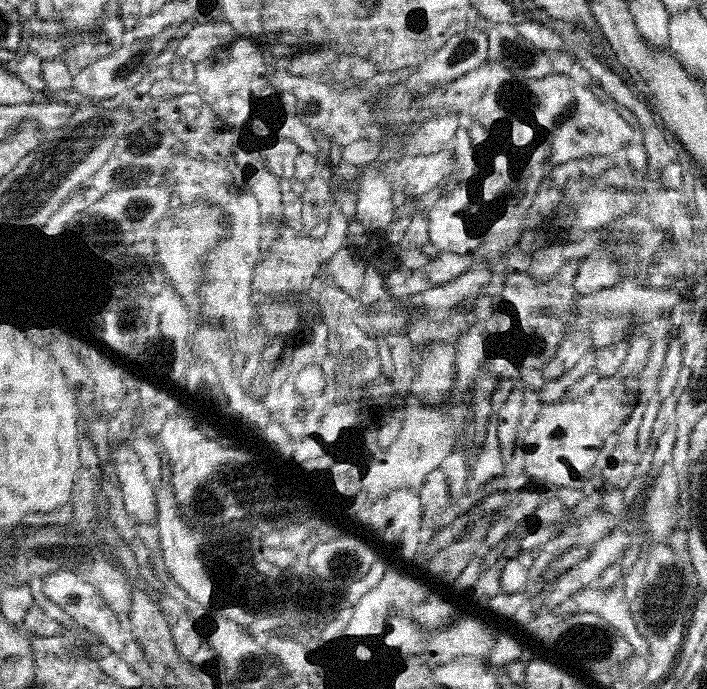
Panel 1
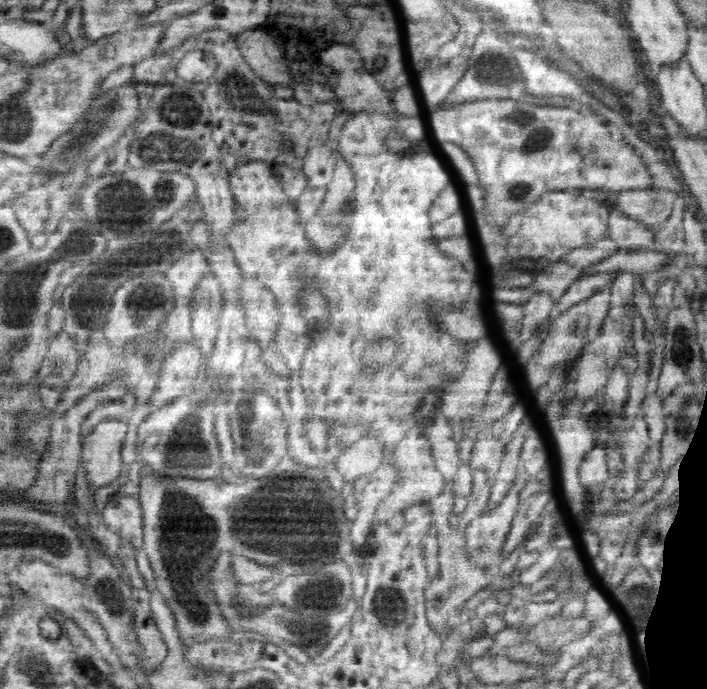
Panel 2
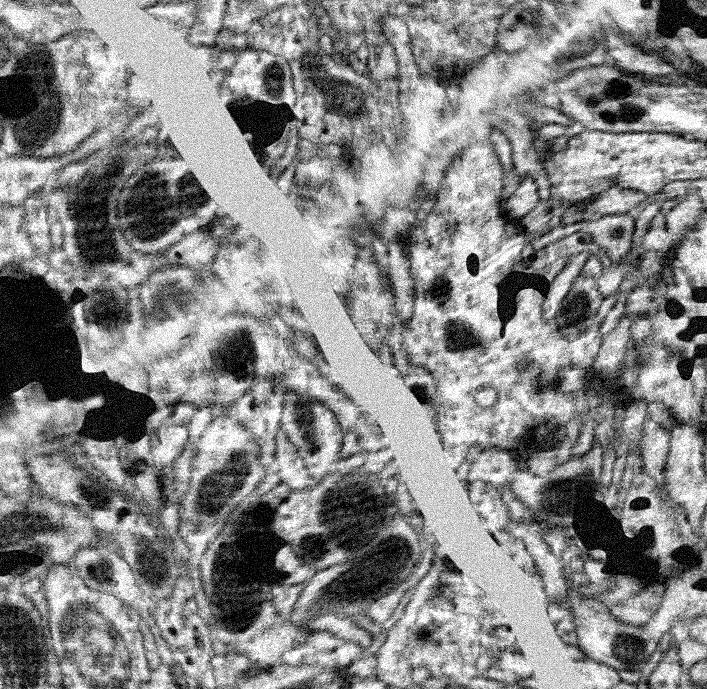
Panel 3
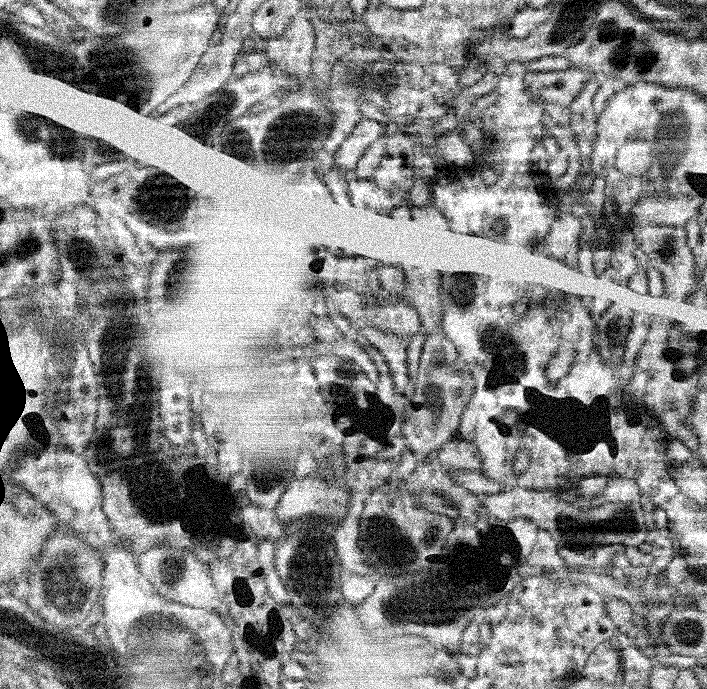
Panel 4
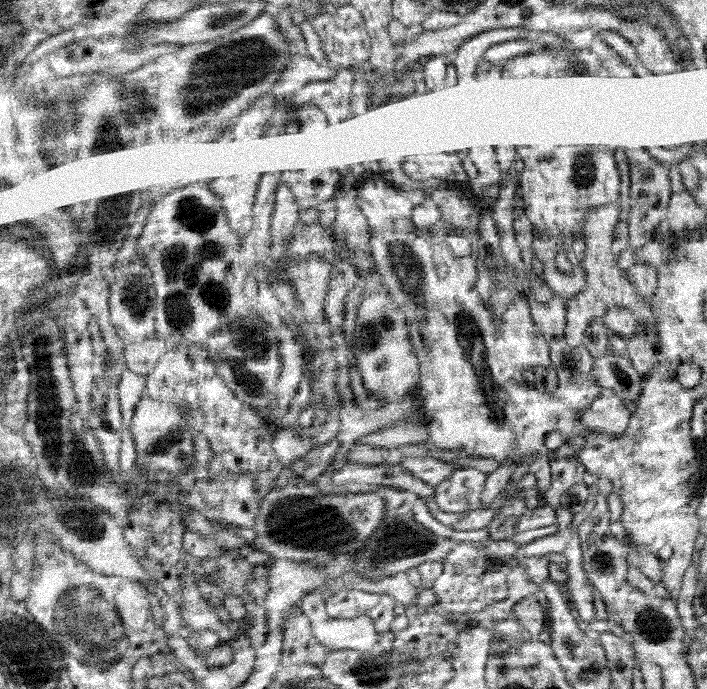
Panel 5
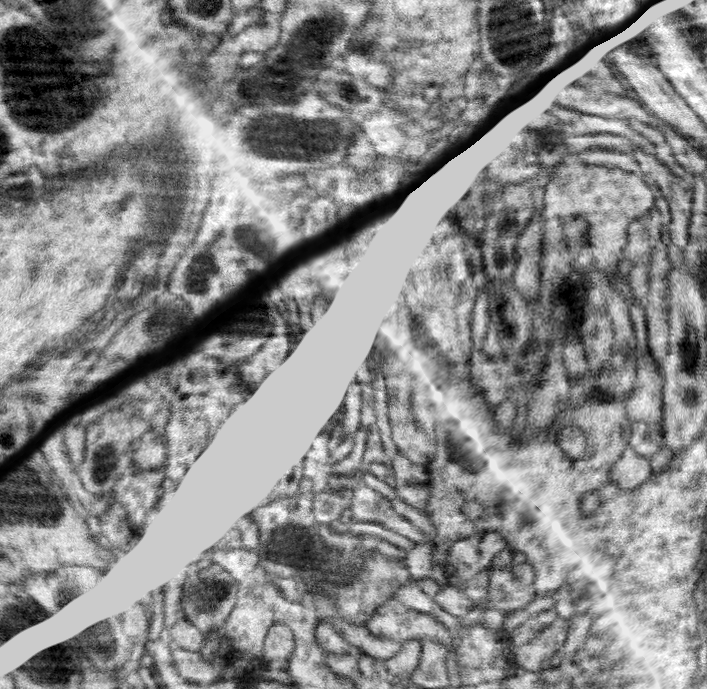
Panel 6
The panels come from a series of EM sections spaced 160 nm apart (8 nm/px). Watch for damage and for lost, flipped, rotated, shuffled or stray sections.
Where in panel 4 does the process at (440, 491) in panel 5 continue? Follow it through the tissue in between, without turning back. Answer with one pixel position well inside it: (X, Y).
(523, 532)

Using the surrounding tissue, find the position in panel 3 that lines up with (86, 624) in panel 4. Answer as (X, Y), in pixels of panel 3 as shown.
(16, 595)

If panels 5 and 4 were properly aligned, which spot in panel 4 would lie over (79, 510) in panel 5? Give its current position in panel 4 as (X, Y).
(155, 533)

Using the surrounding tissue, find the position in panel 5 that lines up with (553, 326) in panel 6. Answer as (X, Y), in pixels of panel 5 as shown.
(535, 291)

